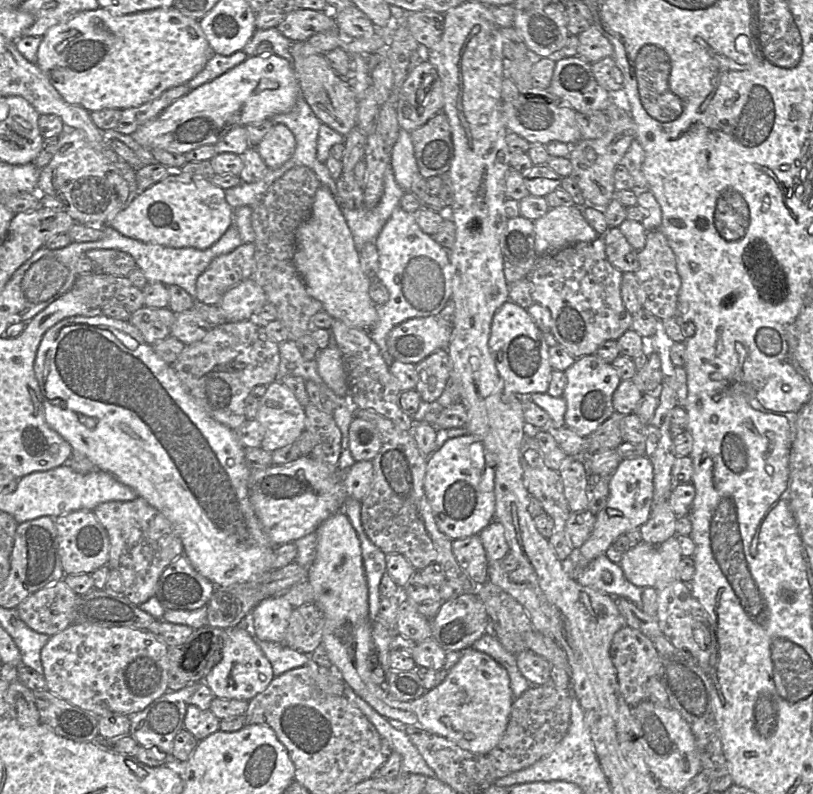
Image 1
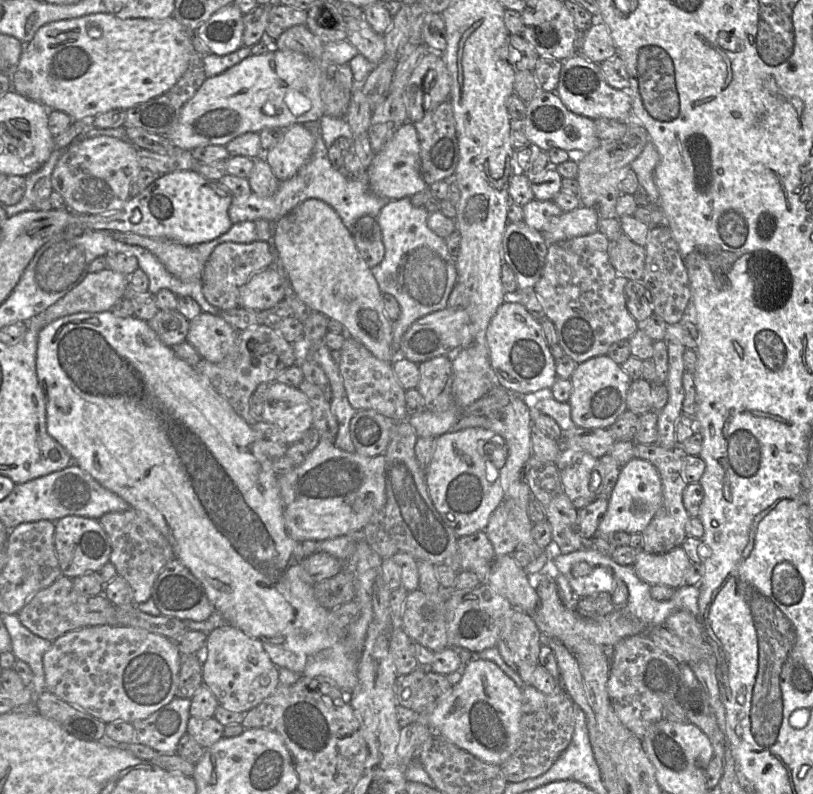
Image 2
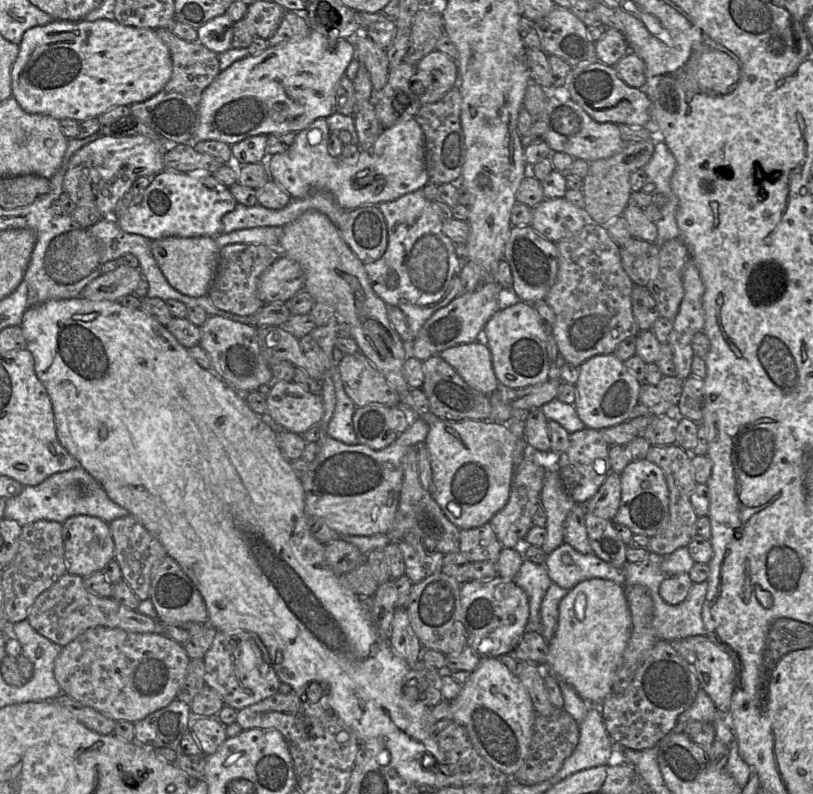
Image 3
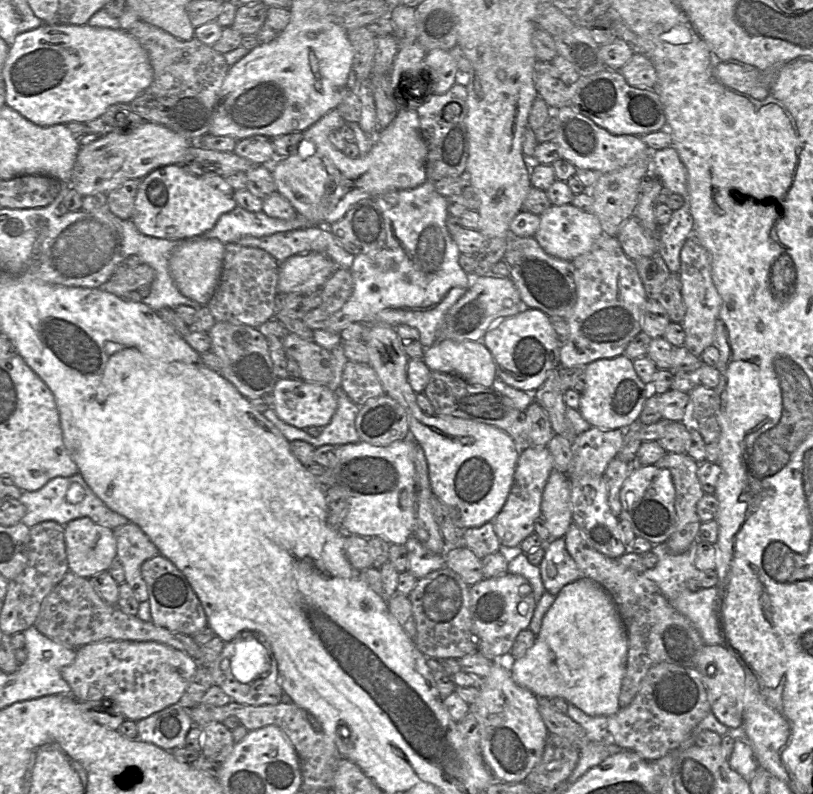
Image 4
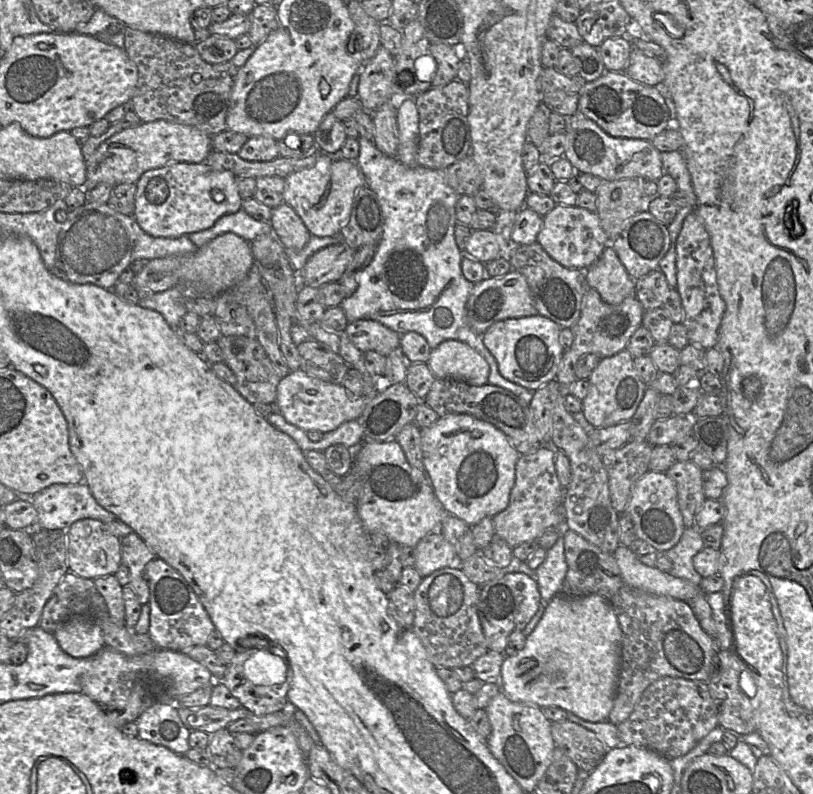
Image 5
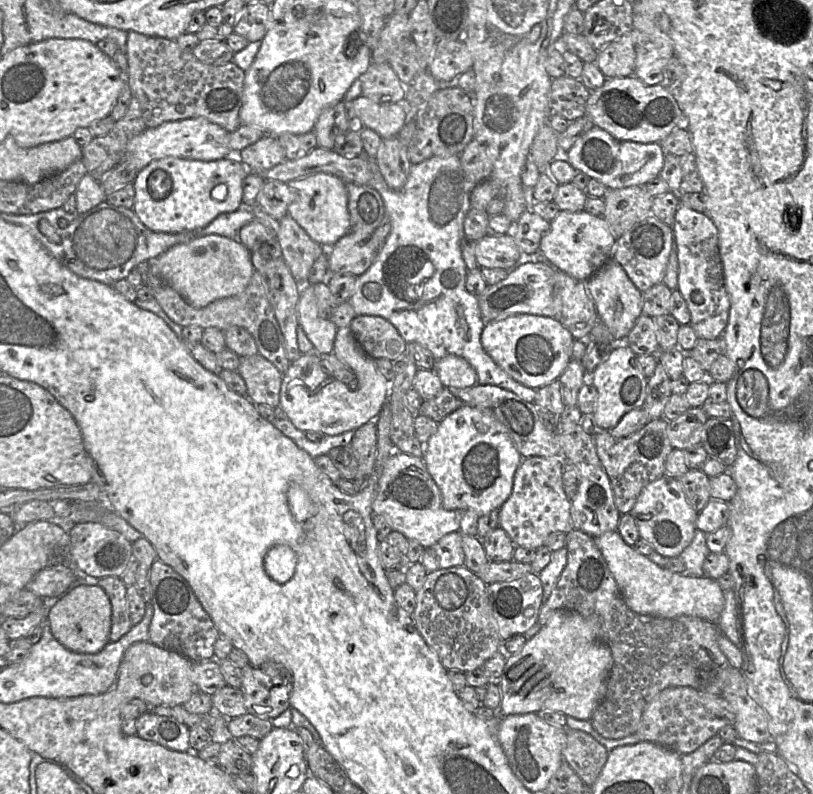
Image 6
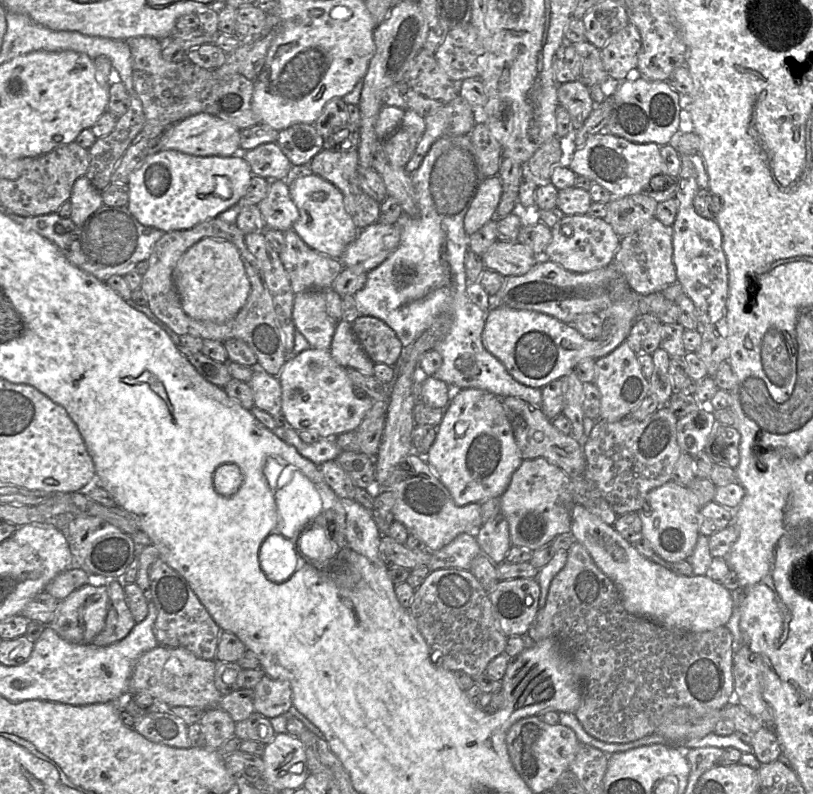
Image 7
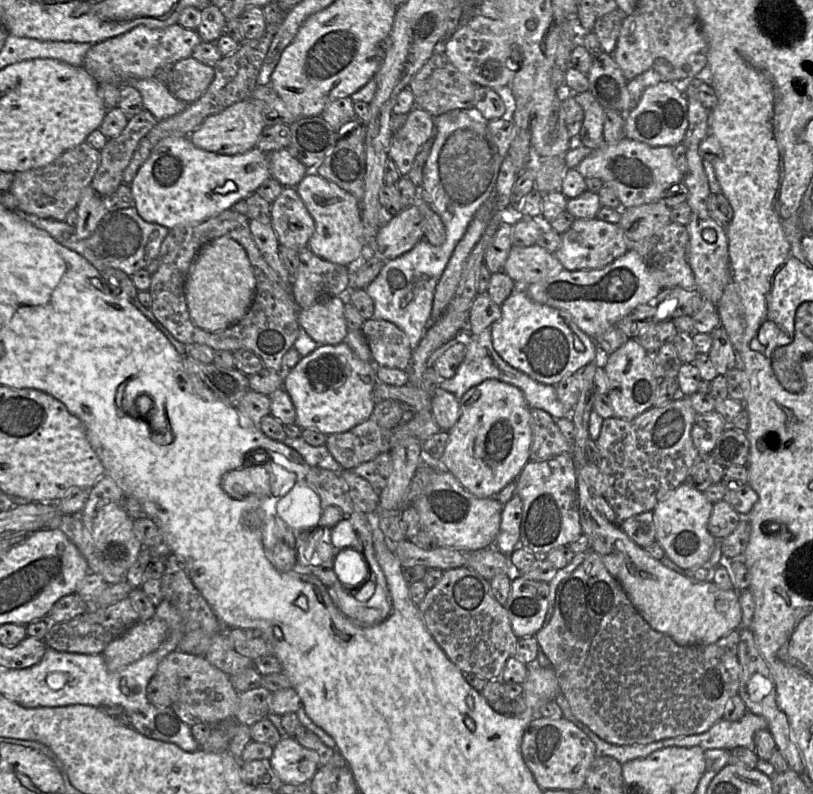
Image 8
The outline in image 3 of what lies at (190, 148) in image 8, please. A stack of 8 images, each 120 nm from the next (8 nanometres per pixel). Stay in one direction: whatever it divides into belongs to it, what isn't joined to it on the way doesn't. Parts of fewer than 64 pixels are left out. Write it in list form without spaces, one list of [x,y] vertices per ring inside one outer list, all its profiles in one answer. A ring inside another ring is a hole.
[[[163,170],[154,176],[145,191],[134,198],[128,210],[118,216],[116,221],[123,231],[139,234],[150,240],[170,236],[215,237],[222,233],[222,218],[234,210],[237,203],[229,187],[209,171]]]

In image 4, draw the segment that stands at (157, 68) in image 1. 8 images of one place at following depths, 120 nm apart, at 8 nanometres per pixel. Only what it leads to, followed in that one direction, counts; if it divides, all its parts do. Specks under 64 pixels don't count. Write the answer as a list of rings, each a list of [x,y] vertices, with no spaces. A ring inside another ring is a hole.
[[[43,24],[18,34],[2,75],[5,105],[42,127],[94,120],[113,104],[131,103],[153,81],[148,54],[132,35],[88,24]]]

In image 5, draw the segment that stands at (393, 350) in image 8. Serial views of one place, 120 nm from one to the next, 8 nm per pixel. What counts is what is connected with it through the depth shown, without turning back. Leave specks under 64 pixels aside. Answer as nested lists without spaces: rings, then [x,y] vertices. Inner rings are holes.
[[[356,320],[344,332],[363,353],[372,350],[387,356],[400,347],[401,335],[375,320]]]

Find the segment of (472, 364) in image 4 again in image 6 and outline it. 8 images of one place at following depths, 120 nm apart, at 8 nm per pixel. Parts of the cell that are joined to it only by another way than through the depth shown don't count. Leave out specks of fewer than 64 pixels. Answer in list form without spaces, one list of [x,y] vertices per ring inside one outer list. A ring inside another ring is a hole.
[[[449,354],[435,362],[434,371],[443,386],[468,388],[478,384],[475,369],[463,357]]]

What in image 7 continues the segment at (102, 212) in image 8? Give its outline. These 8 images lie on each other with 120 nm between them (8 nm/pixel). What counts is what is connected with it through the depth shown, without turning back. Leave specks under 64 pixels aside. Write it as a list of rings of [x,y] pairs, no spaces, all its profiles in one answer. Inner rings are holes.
[[[86,175],[75,181],[70,201],[72,204],[70,219],[76,226],[83,225],[104,204],[102,192],[94,187]]]

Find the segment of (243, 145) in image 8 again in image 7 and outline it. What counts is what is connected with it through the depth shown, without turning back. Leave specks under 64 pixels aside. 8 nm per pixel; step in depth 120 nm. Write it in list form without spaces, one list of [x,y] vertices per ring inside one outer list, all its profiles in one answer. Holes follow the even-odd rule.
[[[199,113],[179,121],[162,135],[158,150],[176,150],[194,156],[230,157],[240,154],[241,130],[230,122],[209,113]]]

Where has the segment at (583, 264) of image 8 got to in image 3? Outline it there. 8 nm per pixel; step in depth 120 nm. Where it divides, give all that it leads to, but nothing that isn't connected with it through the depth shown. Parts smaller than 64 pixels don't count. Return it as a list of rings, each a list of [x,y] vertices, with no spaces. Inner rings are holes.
[[[544,199],[532,208],[531,226],[544,238],[556,243],[569,238],[585,225],[595,223],[584,208],[579,208],[567,199]]]

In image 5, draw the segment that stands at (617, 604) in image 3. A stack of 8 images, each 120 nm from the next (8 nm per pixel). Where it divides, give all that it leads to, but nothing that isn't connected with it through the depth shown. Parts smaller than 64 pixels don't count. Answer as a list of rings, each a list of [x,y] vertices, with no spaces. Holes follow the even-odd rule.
[[[559,593],[546,603],[542,617],[526,637],[523,648],[516,654],[505,657],[495,683],[512,702],[541,709],[559,707],[585,721],[603,722],[608,720],[617,694],[621,645],[622,630],[608,599],[598,594],[566,596]]]

